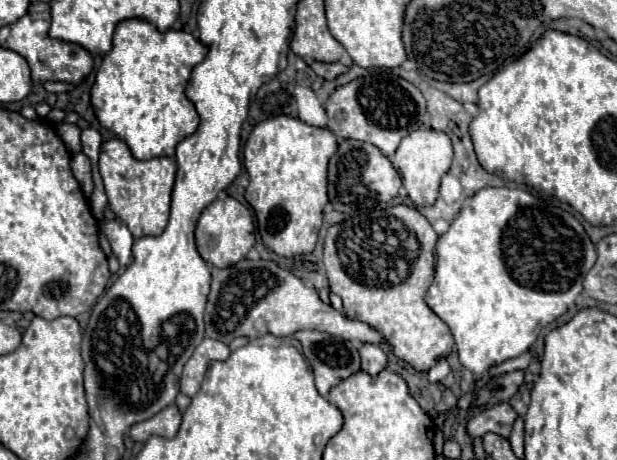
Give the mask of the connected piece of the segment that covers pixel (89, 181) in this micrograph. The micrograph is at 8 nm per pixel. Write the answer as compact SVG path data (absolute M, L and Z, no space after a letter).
M73 154L71 160L73 176L79 180L83 194L89 198L93 194L93 176L91 176L91 160L85 154Z

